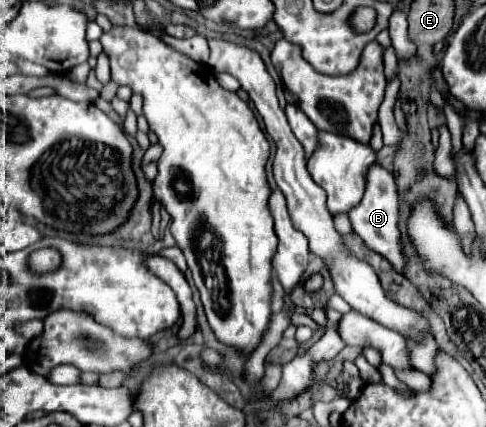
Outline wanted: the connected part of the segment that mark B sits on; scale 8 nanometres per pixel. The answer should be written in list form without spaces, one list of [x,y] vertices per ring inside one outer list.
[[[373,165],[369,175],[367,175],[367,189],[365,195],[361,199],[361,203],[349,213],[353,231],[365,241],[365,245],[369,249],[373,249],[375,253],[379,253],[381,257],[385,257],[393,269],[403,275],[405,273],[405,253],[403,253],[403,239],[401,239],[401,231],[399,231],[399,195],[397,195],[397,185],[393,175],[383,169],[381,165]]]

